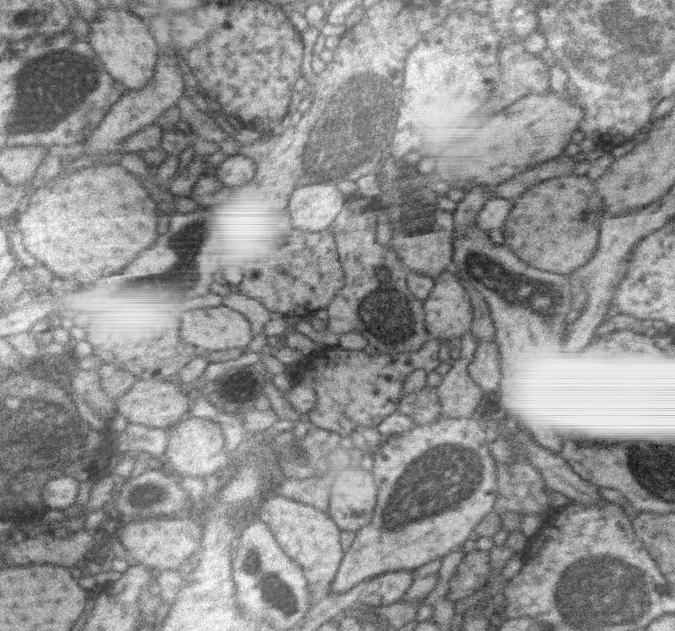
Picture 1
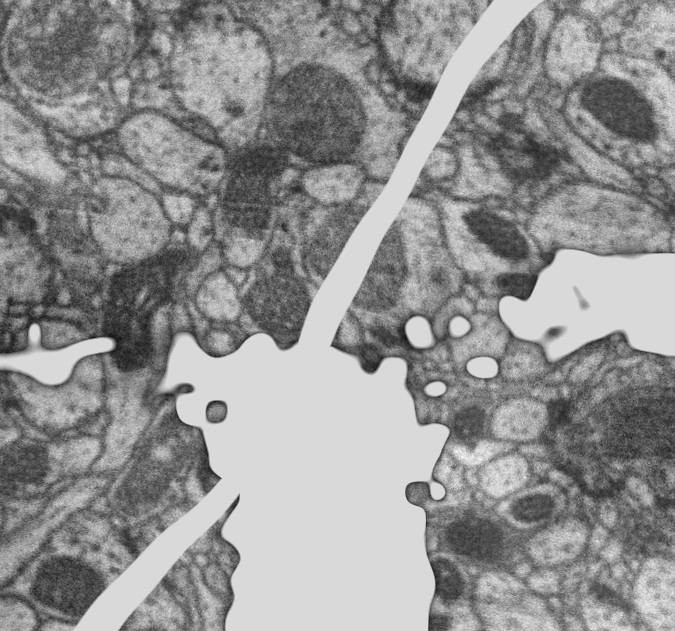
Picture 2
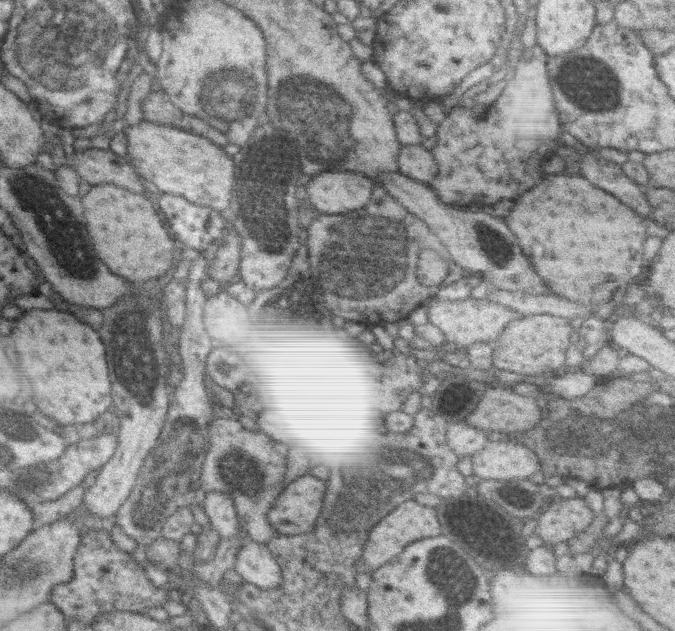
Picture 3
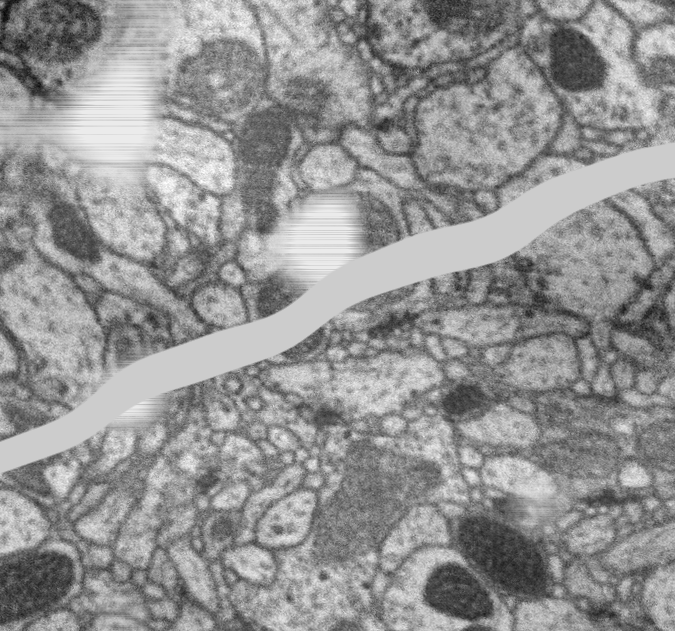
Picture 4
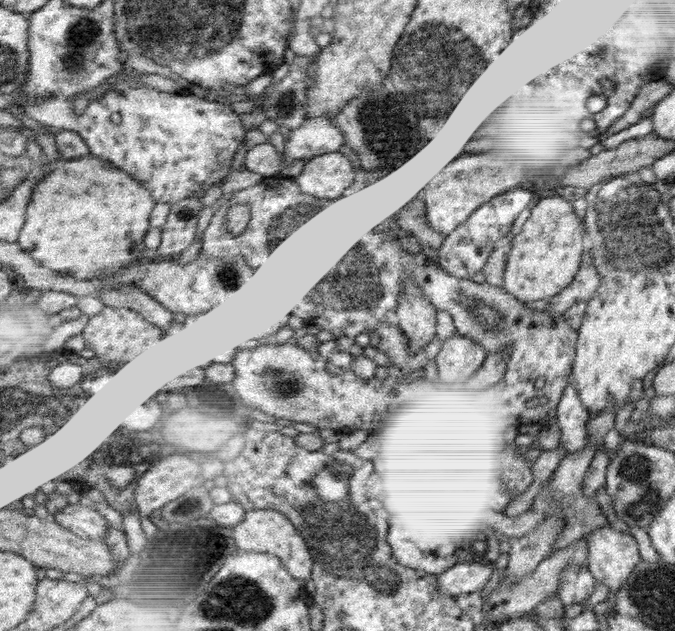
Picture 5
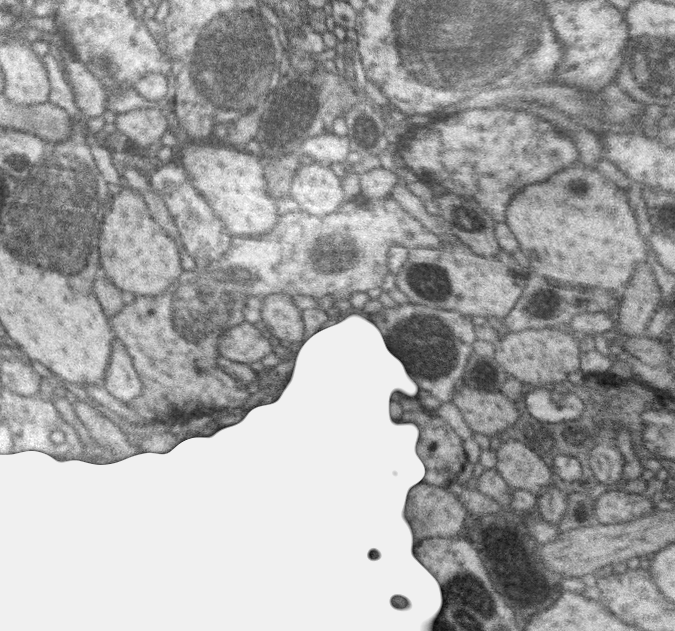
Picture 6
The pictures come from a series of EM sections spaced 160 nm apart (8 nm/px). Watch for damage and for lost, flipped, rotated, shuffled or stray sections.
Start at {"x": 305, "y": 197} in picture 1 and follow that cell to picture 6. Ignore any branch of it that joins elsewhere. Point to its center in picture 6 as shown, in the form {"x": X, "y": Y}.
{"x": 317, "y": 191}

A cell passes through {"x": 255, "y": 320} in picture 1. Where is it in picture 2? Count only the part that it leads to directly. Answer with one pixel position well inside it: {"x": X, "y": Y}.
{"x": 456, "y": 307}

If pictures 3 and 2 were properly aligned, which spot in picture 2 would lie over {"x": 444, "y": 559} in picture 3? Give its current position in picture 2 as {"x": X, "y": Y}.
{"x": 446, "y": 575}

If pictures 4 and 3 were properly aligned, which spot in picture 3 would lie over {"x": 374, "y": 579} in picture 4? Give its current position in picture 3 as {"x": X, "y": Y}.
{"x": 370, "y": 570}

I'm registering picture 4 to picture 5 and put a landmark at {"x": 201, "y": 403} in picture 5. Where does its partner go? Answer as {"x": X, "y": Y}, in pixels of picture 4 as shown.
{"x": 488, "y": 400}

